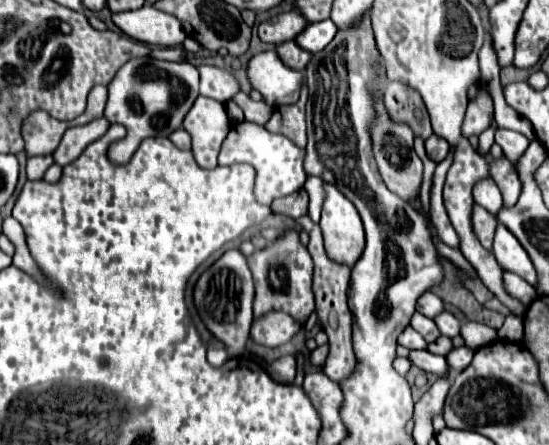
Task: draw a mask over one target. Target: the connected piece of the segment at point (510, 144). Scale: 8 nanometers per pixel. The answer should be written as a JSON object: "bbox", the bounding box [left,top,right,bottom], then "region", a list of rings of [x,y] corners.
{"bbox":[495,128,530,163],"region":[[[499,128],[495,134],[495,142],[503,148],[505,156],[516,163],[521,153],[524,153],[530,144],[530,141],[522,134],[509,129]]]}

